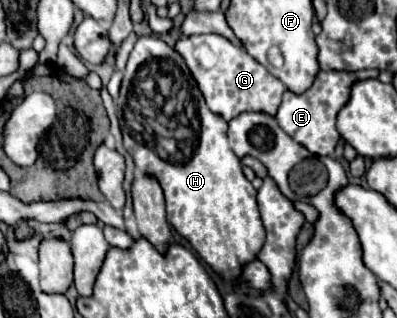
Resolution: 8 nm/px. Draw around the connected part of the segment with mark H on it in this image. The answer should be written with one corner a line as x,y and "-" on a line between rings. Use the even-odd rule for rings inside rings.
151,35
151,37
139,37
139,39
137,39
137,43
135,43
135,47
133,47
131,55
129,55
129,61
127,61
125,73
123,73
123,83
121,83
121,95
119,95
119,99
117,99
117,111
119,111
117,115
119,115
119,119
121,119
119,123
121,123
121,131
123,131
123,145
125,145
127,153
129,153
131,157
133,157
133,161
135,161
135,167
137,167
137,169
139,169
139,171
141,171
143,175
153,175
153,177
155,177
155,179
159,181
161,189
163,189
163,195
165,195
165,205
167,205
167,221
169,221
169,223
173,225
173,229
175,229
175,231
177,231
177,233
179,233
181,237
185,237
185,239
187,239
187,241
191,243
191,247
193,247
193,249
195,249
195,251
199,253
199,257
201,257
201,259
205,259
205,263
207,263
207,265
211,265
211,267
213,267
213,271
217,271
217,273
219,273
219,275
221,275
223,279
227,279
229,283
237,283
237,277
239,277
239,273
241,273
241,267
243,267
243,265
247,265
247,261
253,261
253,259
257,257
257,253
259,253
259,249
263,247
263,241
265,241
265,229
263,229
263,223
261,223
261,217
259,217
259,209
257,209
257,199
255,199
255,197
257,197
257,191
255,191
255,189
253,189
253,185
251,185
251,183
249,183
249,181
245,179
245,175
243,175
243,171
241,171
241,161
239,161
239,157
237,157
237,155
235,155
235,153
231,151
231,147
229,147
229,141
227,141
227,121
223,121
223,117
219,117
219,115
215,115
215,113
211,113
211,111
209,111
209,107
207,107
207,103
205,103
205,99
203,99
203,95
201,95
201,91
199,91
199,87
197,87
197,83
195,83
193,75
189,73
189,69
187,69
185,61
183,61
183,57
181,57
179,53
175,53
175,49
173,49
171,45
167,45
167,43
163,41
163,39
159,39
157,35
-
153,59
155,59
155,61
159,61
159,65
161,65
161,71
163,71
165,75
171,75
171,77
173,77
173,83
175,83
175,87
171,87
171,89
177,89
177,93
175,93
175,99
177,99
177,101
175,101
175,103
181,103
181,107
175,107
175,109
173,109
173,113
171,113
171,117
167,119
167,123
159,123
159,121
155,121
155,119
153,119
153,121
147,121
147,117
145,117
145,121
143,121
143,117
139,117
139,115
135,115
135,117
133,117
133,113
137,113
137,111
135,111
135,109
131,109
131,107
129,107
129,103
127,103
127,101
129,101
129,91
133,89
133,79
137,77
137,69
139,69
137,65
147,65
147,63
149,63
149,61
153,61

